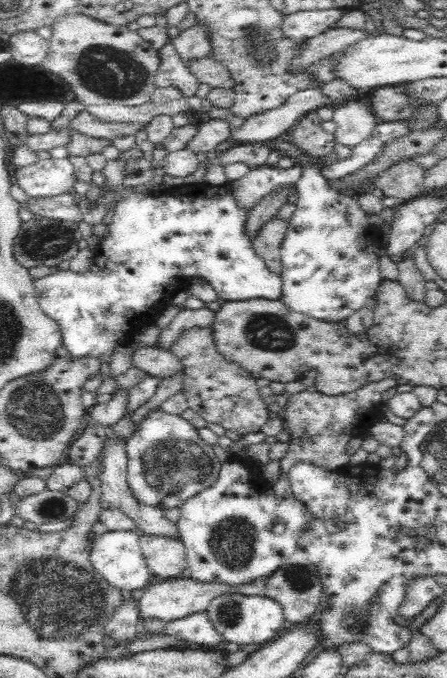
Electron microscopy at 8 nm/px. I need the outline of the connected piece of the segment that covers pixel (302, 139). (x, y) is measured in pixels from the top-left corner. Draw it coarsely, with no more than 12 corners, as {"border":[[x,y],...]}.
{"border":[[316,112],[290,130],[290,142],[310,156],[327,156],[336,145]]}

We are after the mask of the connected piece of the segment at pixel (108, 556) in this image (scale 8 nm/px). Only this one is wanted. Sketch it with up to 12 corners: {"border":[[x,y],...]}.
{"border":[[106,531],[90,561],[111,585],[133,593],[149,585],[140,534]]}

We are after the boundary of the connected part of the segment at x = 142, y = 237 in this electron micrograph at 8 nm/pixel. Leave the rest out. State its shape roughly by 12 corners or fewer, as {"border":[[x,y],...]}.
{"border":[[230,187],[115,206],[83,275],[33,282],[72,357],[110,361],[199,278],[282,296]]}

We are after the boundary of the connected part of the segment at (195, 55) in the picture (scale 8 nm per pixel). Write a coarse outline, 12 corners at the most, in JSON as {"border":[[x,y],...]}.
{"border":[[201,26],[172,35],[171,48],[182,63],[209,57]]}

